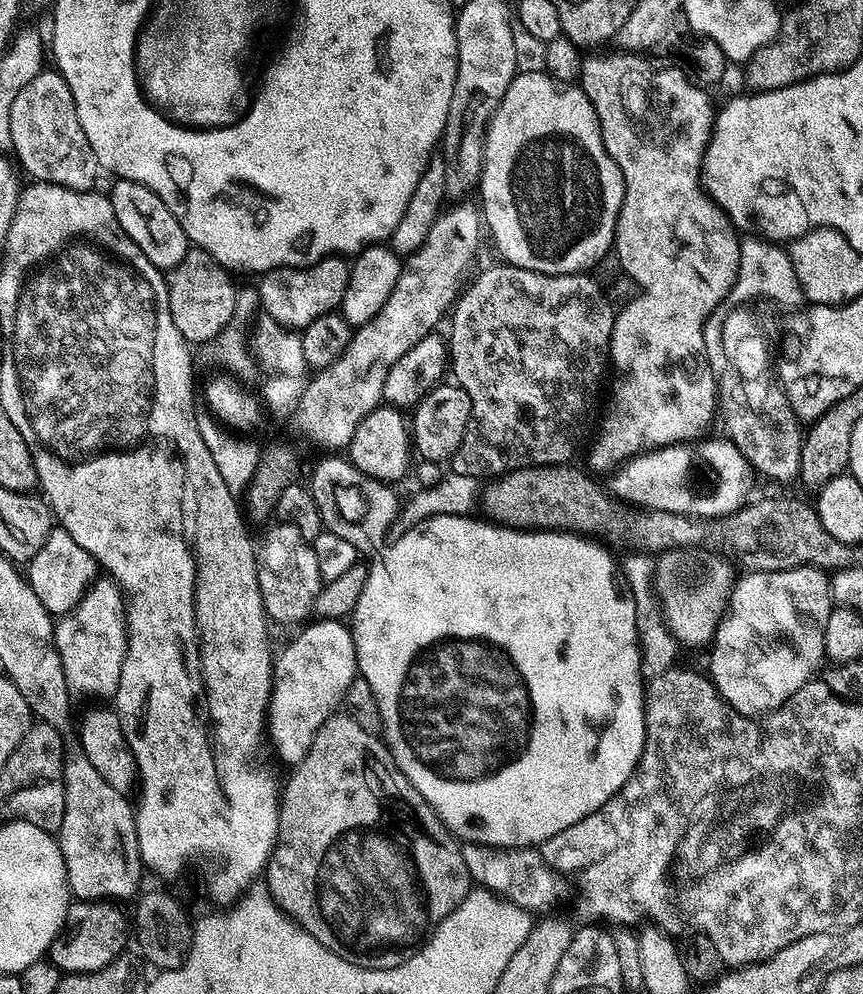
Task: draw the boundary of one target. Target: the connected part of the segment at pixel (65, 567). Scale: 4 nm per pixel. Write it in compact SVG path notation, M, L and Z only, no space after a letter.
M59 526L53 527L42 550L38 550L38 554L34 554L34 558L27 561L26 568L28 568L26 579L29 586L41 599L45 610L56 618L71 612L98 576L96 559L86 550L82 550L82 546L78 546L78 542L70 538L67 530Z

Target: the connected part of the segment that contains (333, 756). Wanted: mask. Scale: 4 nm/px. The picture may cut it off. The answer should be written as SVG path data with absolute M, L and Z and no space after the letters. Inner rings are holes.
M347 714L332 716L322 725L318 734L314 734L314 742L310 750L304 755L302 762L291 769L291 772L292 777L289 778L285 788L283 785L280 796L280 831L276 837L276 847L272 849L266 865L266 883L273 902L298 926L302 926L302 930L318 938L322 946L346 958L346 962L354 962L354 966L393 968L403 964L406 953L415 949L436 925L442 923L468 897L474 887L474 881L464 861L464 848L461 841L441 822L436 811L430 806L430 802L426 802L426 798L422 798L416 787L396 769L394 758L388 752L388 745L383 739L362 730L362 726L358 726L358 722L354 722Z

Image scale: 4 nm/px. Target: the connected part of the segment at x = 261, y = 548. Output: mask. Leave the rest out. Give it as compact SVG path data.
M276 522L265 534L264 541L259 541L256 573L269 621L296 624L304 615L309 615L312 603L322 587L322 581L310 541L302 538L302 534L293 524Z

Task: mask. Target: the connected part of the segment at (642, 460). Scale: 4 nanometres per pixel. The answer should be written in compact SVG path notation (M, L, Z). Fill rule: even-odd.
M708 439L653 448L633 456L611 473L611 495L630 506L640 504L636 506L644 510L657 508L679 516L723 518L732 515L749 503L753 495L754 469L729 439Z

